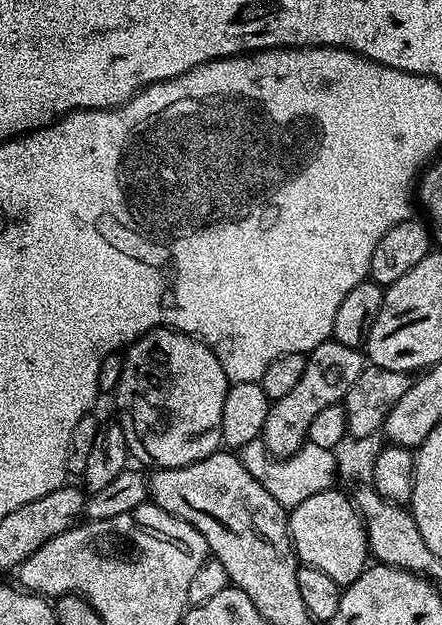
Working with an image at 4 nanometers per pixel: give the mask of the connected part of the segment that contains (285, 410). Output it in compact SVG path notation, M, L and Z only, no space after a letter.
M334 338L306 353L305 374L301 374L301 382L285 394L285 398L274 401L269 410L269 418L265 418L262 442L267 451L276 458L291 456L300 446L307 443L309 425L313 423L313 417L325 410L325 406L333 406L340 403L346 396L349 386L357 382L357 378L363 373L365 356L358 348L341 346Z

